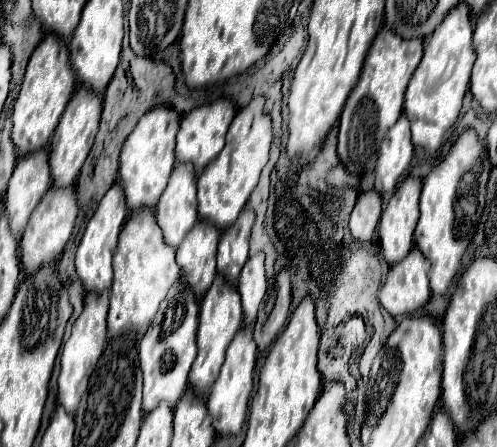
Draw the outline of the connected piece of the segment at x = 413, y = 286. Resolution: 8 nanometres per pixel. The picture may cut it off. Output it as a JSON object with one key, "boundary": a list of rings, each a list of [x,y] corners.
{"boundary":[[[413,248],[407,258],[391,266],[385,286],[379,292],[381,306],[391,316],[409,314],[425,306],[431,298],[427,272],[429,260],[425,260],[419,248]]]}

